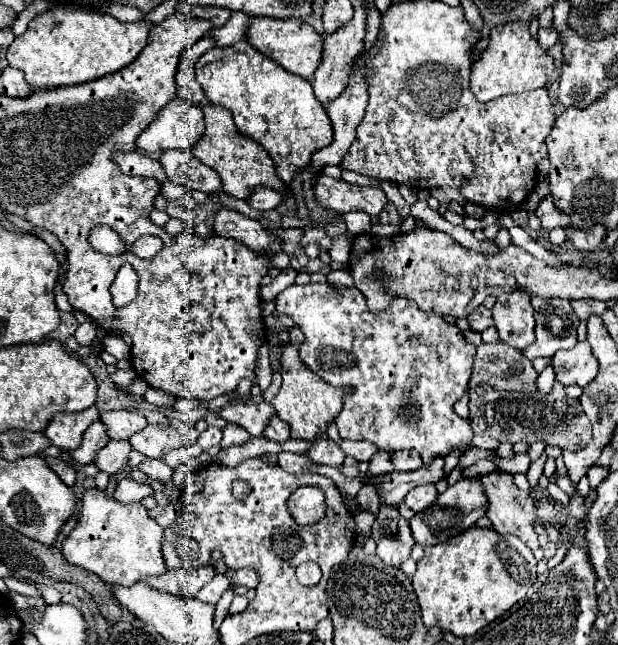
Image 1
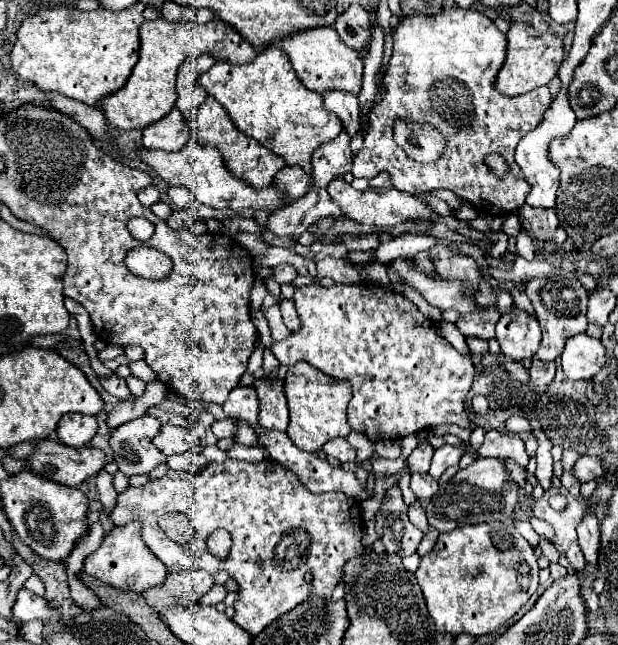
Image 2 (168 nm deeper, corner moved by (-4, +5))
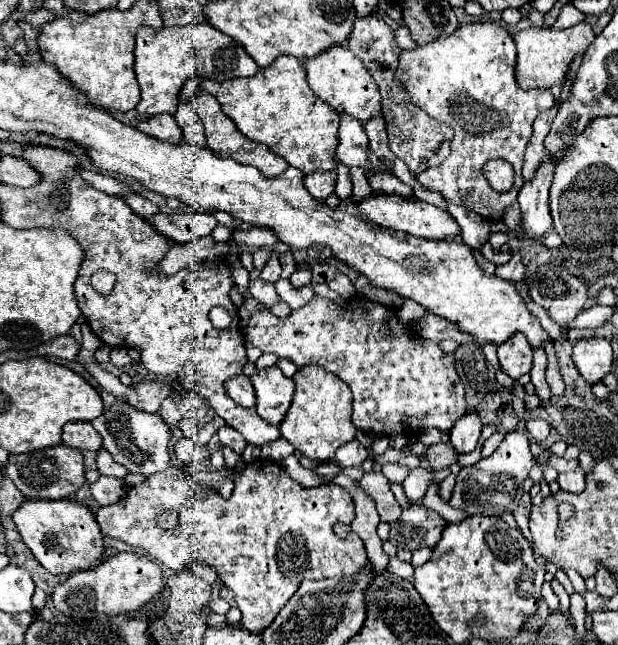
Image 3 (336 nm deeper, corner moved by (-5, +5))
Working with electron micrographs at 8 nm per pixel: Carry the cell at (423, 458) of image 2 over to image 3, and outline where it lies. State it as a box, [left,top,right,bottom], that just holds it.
[427,443,457,471]

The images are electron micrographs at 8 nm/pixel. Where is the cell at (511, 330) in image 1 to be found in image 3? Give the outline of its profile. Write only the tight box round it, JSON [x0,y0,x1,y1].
[497,333,533,379]

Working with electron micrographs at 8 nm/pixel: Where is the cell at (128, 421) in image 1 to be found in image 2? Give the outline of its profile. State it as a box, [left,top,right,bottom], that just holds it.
[110,415,166,475]

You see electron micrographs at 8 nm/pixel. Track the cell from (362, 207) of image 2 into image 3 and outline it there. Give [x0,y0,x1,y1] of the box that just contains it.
[355,193,461,239]

